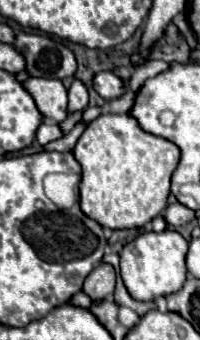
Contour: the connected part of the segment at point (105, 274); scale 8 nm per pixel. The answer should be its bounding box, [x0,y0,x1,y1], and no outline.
[83,262,115,302]

